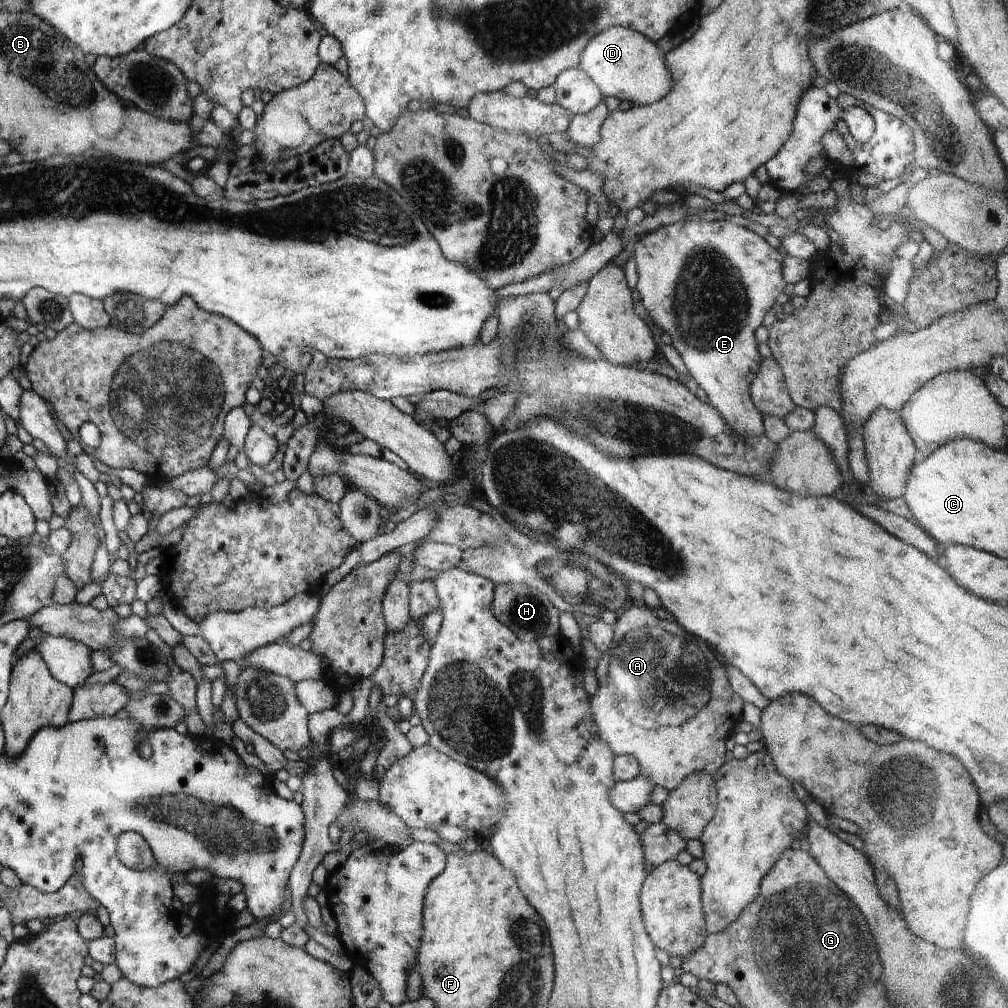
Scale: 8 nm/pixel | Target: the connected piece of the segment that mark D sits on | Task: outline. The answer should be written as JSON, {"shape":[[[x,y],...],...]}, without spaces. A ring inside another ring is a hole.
{"shape":[[[611,27],[594,36],[580,56],[579,67],[595,84],[603,97],[615,97],[621,102],[631,100],[634,105],[654,104],[672,88],[672,80],[665,66],[665,56],[657,44],[627,27]]]}

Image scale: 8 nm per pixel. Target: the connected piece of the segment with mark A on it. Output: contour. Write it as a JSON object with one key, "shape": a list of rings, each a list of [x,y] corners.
{"shape":[[[630,602],[618,615],[610,647],[594,664],[593,672],[597,676],[598,689],[589,698],[591,722],[598,738],[609,747],[614,756],[633,757],[639,763],[641,776],[652,785],[660,785],[668,791],[675,790],[693,773],[705,772],[710,776],[718,773],[726,763],[726,741],[736,733],[737,726],[742,721],[744,706],[743,699],[731,688],[726,663],[722,658],[718,658],[706,642],[684,632],[674,620],[660,620],[655,617],[652,609]]]}

